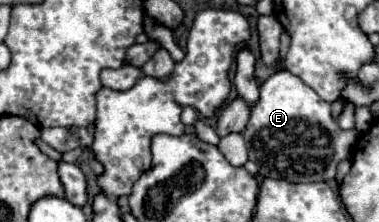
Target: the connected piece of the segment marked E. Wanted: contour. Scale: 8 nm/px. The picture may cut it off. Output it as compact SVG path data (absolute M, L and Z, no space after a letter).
M279 71L261 85L261 99L251 111L243 137L249 159L259 165L261 175L289 183L333 179L337 163L351 155L357 141L355 131L339 129L337 121L331 117L331 105L289 71Z

